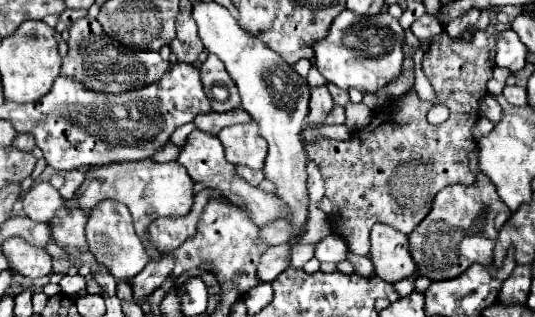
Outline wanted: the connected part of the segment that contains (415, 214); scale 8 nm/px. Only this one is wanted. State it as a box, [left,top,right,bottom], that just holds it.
[306,31,492,255]

